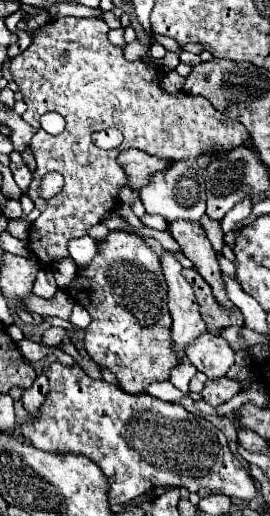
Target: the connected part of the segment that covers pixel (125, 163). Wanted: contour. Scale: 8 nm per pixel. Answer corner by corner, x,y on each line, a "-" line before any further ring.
129,148
129,150
123,150
119,154
119,164
129,174
129,186
131,188
137,188
137,186
141,188
141,186
149,184
149,178
153,174
165,172
171,166
171,160
151,156
143,150
137,150
137,148

